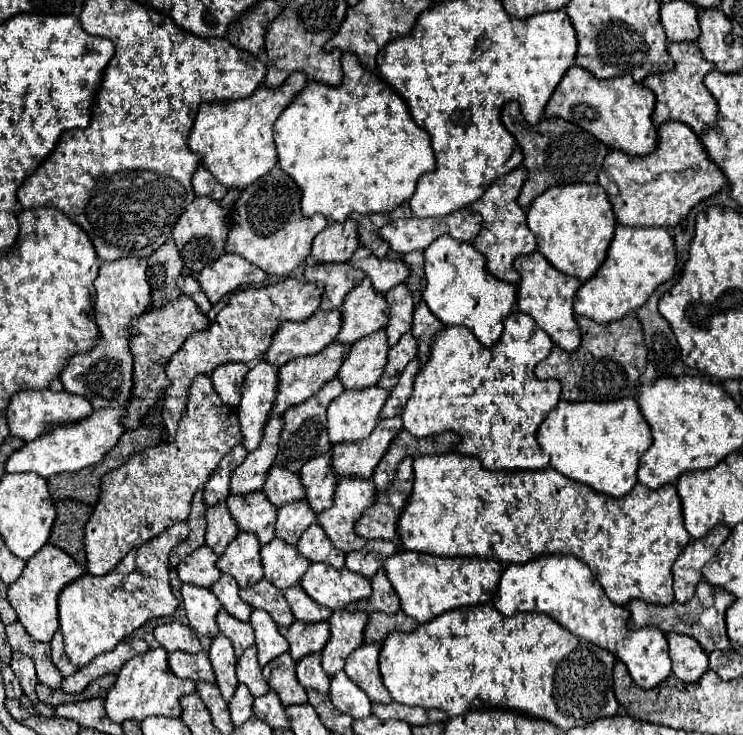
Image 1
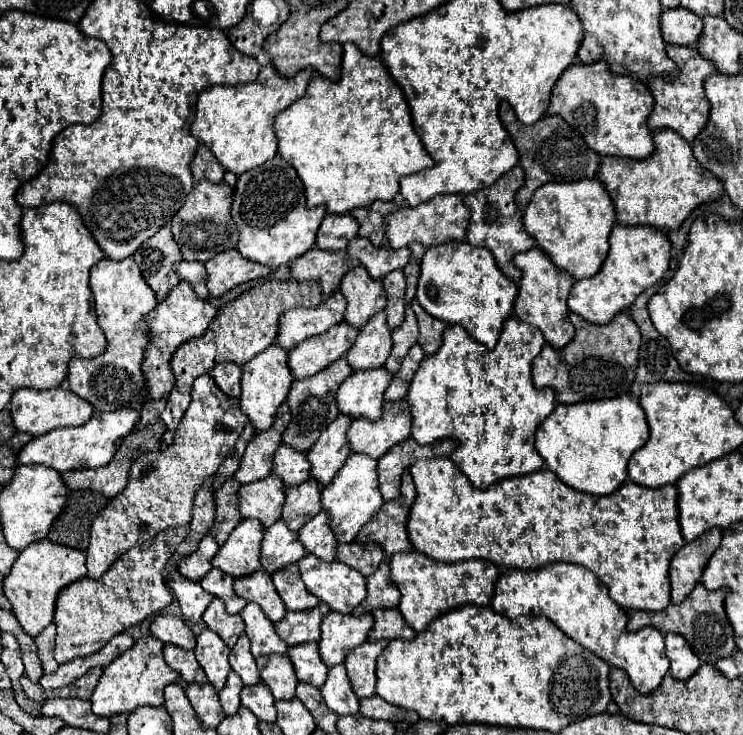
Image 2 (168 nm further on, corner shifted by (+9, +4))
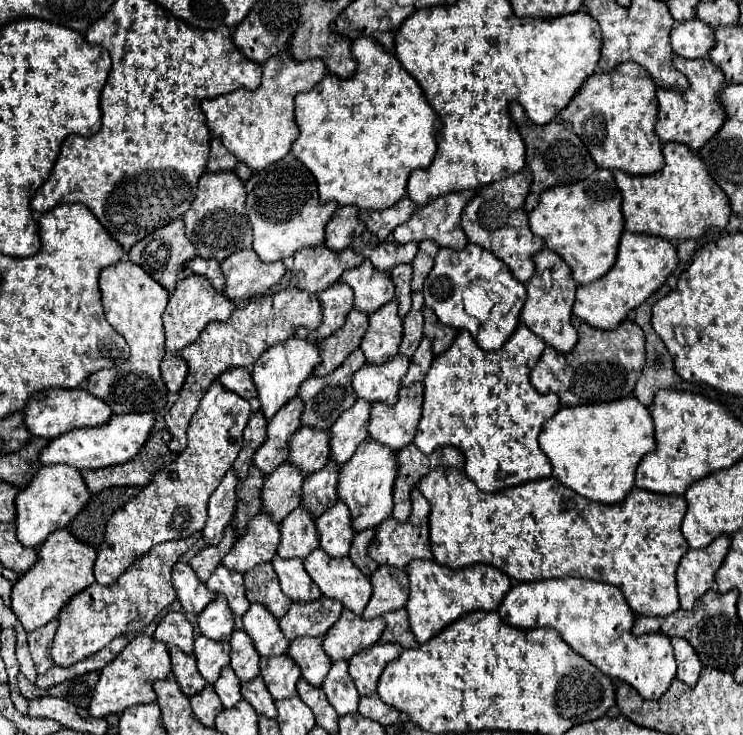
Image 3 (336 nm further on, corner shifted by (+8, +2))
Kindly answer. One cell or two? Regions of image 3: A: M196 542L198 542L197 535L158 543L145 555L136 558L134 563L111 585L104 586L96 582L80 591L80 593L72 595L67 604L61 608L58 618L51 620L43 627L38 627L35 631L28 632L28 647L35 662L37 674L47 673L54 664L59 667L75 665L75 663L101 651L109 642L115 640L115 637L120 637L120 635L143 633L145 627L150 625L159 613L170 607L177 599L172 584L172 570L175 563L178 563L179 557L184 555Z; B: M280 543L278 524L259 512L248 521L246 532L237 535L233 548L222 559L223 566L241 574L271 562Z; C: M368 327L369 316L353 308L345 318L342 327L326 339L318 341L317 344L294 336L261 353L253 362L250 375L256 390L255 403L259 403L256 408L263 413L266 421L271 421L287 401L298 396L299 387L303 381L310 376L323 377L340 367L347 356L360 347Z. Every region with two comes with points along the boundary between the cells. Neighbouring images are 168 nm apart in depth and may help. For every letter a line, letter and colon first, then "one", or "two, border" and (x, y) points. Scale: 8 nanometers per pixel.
A: two, border (58, 618), (56, 631), (50, 646), (50, 656), (54, 663)
B: one
C: two, border (317, 344), (319, 362), (311, 371), (312, 375)

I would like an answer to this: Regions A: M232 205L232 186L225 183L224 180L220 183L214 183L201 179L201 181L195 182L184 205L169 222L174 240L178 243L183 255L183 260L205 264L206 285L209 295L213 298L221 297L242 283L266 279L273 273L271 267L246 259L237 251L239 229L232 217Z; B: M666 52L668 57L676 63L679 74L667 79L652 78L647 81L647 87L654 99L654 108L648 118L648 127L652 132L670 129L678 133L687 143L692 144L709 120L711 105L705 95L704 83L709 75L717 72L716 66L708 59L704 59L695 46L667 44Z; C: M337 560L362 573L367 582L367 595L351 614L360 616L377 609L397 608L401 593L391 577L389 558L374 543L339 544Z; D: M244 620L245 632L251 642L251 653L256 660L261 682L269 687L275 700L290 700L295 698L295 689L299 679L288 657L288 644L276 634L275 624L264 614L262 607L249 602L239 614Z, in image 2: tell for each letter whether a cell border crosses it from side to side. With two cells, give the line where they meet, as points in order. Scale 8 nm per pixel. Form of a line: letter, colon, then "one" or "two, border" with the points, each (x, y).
A: two, border (236, 248), (218, 252), (204, 263)
B: one
C: two, border (385, 556), (379, 562), (377, 568), (365, 577)
D: two, border (286, 654), (263, 654), (255, 658)

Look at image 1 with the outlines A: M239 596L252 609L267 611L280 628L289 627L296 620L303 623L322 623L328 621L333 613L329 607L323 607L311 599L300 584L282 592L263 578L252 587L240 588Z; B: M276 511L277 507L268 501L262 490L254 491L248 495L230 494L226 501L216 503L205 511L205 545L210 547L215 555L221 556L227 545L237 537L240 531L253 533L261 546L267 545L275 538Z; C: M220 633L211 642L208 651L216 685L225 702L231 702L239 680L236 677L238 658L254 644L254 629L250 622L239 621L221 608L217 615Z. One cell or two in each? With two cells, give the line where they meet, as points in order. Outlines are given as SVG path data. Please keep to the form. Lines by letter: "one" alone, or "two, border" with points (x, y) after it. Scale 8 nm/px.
A: two, border (282, 592), (292, 615), (296, 619)
B: two, border (226, 501), (228, 512), (240, 530)
C: two, border (220, 632), (229, 639), (237, 658)

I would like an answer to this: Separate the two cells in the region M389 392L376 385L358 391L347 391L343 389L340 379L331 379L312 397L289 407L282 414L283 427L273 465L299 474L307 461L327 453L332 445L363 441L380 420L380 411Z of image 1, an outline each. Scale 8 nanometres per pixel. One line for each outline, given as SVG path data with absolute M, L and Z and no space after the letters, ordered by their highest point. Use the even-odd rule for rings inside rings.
M333 378L328 381L315 393L303 403L289 407L285 413L282 414L283 427L279 438L279 449L274 460L274 466L279 466L287 471L299 474L300 469L307 461L311 461L319 455L327 453L331 450L332 444L326 430L326 412L331 401L343 393L343 384L340 379Z
M368 387L358 391L344 390L334 401L329 403L326 412L326 430L329 442L332 445L337 443L358 443L367 438L375 429L380 420L380 411L389 396L390 391L382 387Z

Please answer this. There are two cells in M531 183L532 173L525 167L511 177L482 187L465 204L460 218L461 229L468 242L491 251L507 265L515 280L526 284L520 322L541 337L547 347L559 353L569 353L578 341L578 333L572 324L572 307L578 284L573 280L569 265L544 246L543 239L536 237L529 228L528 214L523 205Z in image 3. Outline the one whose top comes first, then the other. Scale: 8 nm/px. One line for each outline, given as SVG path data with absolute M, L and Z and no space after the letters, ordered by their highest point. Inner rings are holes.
M528 168L502 179L486 187L482 187L471 198L461 213L461 229L465 232L468 242L491 251L510 269L515 280L527 284L535 274L532 257L544 249L544 241L531 232L528 225L528 214L523 209L525 198L529 194L532 173Z
M547 246L535 253L532 260L535 274L526 284L526 299L521 308L520 322L541 337L547 347L559 353L569 353L578 341L578 333L572 324L572 307L578 284L573 280L569 265Z

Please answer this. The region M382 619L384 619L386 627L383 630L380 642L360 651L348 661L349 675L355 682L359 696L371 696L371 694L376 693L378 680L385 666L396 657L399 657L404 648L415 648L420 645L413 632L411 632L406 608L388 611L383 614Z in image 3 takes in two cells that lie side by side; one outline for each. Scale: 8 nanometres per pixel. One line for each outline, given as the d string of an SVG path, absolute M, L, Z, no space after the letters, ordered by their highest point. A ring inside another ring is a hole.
M406 608L388 611L383 614L382 619L384 619L386 627L381 635L380 643L395 643L405 649L420 645L411 632Z
M380 643L355 654L348 661L348 671L359 696L376 693L378 680L385 666L399 657L404 647L395 643Z

